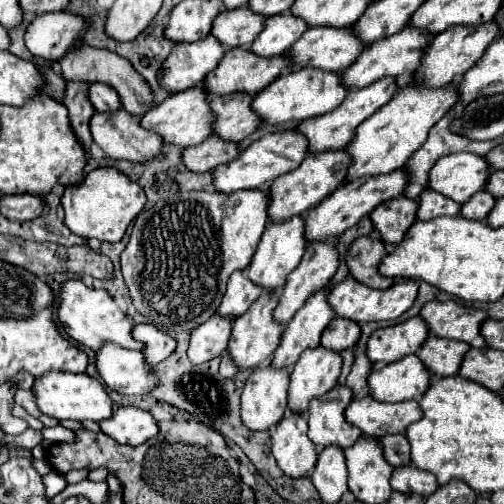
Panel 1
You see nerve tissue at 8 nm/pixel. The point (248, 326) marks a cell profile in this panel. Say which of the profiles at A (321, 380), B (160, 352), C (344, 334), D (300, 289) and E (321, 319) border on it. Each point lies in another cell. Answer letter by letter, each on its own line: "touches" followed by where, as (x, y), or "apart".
A: apart
B: apart
C: apart
D: touches (272, 315)
E: touches (277, 346)

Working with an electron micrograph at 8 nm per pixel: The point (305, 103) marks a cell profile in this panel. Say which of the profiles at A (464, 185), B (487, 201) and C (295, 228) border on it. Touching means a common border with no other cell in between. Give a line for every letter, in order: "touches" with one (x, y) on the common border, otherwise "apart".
A: apart
B: apart
C: apart

